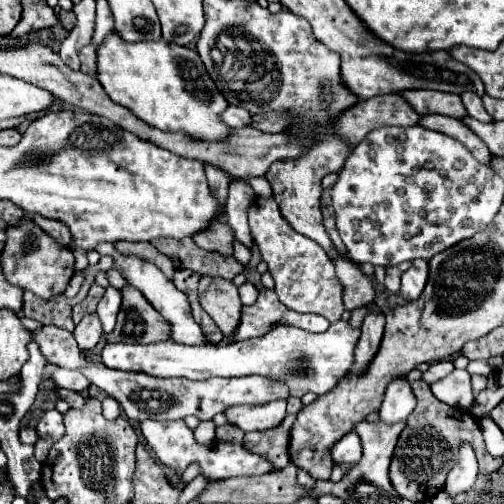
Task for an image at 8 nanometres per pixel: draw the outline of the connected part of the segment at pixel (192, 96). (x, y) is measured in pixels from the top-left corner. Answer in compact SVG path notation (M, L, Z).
M113 30L97 48L97 80L113 102L129 108L137 118L159 130L187 132L189 136L199 136L199 140L221 140L231 132L231 128L227 128L219 120L219 114L227 108L225 98L215 90L215 84L209 78L199 54L191 48L165 40L127 42Z

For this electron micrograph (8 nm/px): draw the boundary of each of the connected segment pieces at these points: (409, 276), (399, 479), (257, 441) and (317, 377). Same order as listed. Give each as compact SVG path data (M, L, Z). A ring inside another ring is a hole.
M413 260L411 268L401 278L401 296L405 300L417 300L417 296L421 296L427 284L427 274L429 274L427 260Z
M415 380L411 384L411 388L417 398L417 406L411 412L407 426L403 428L403 432L399 436L399 442L395 446L391 466L389 466L391 484L393 484L395 492L399 492L401 498L407 498L411 502L425 502L425 500L433 498L439 490L443 490L447 472L453 466L453 460L457 458L457 448L461 442L469 442L473 446L481 474L491 474L503 464L501 460L493 460L493 456L489 456L489 452L485 452L483 436L481 436L479 424L473 416L439 402L433 396L429 384L423 384L423 380Z
M297 398L287 400L287 416L281 422L281 428L271 428L265 432L247 432L243 438L245 448L251 452L261 452L269 456L275 468L285 468L289 460L289 438L291 438L291 424L297 418Z
M335 322L323 334L311 334L295 326L275 326L261 338L241 340L233 344L219 346L185 346L161 342L161 344L107 344L101 352L101 362L113 370L143 372L157 378L187 378L187 380L207 380L213 376L269 376L275 380L285 380L289 384L291 396L301 398L307 392L327 394L333 386L349 372L353 364L353 350L359 340L359 330L351 328L349 322Z

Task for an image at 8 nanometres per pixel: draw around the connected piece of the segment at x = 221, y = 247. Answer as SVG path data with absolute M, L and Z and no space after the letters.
M215 220L211 224L211 228L193 236L193 242L197 242L199 248L203 248L207 252L217 252L221 256L233 254L233 240L235 240L233 230L229 228L227 222L221 222L221 220Z

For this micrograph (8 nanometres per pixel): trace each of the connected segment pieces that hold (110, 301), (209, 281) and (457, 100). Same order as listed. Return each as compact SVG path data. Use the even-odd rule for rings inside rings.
M113 286L107 288L105 296L101 298L99 306L97 306L97 314L101 318L101 324L103 324L103 330L109 334L113 332L115 328L115 322L117 322L117 312L119 312L119 306L121 306L121 292Z
M203 276L199 282L199 302L203 310L215 320L225 338L233 336L241 320L241 300L237 286L231 280Z
M403 92L403 98L417 110L417 114L443 114L457 120L463 120L467 116L467 110L461 102L461 96L453 96L447 92Z

